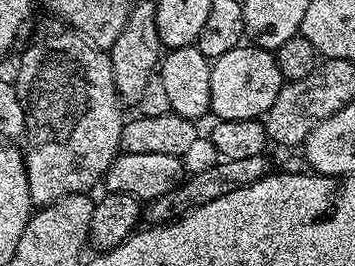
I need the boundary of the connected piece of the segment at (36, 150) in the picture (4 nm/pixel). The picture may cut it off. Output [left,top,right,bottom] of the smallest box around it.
[16,30,123,205]

